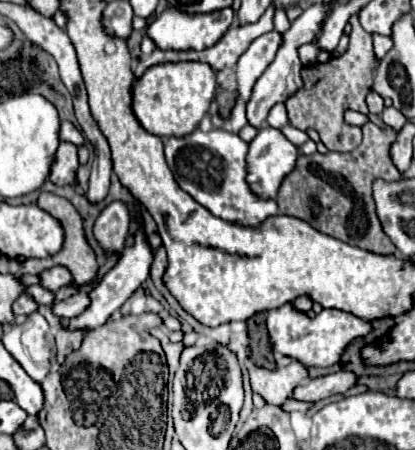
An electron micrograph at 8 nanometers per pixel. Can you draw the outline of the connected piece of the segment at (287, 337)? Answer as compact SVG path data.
M291 304L281 306L277 310L269 312L267 318L271 346L275 352L283 352L295 360L301 360L305 366L333 366L343 356L345 348L355 338L365 338L371 334L373 324L361 318L355 318L353 314L343 314L341 310L323 310L315 318L309 318L307 314L295 314L291 310Z

